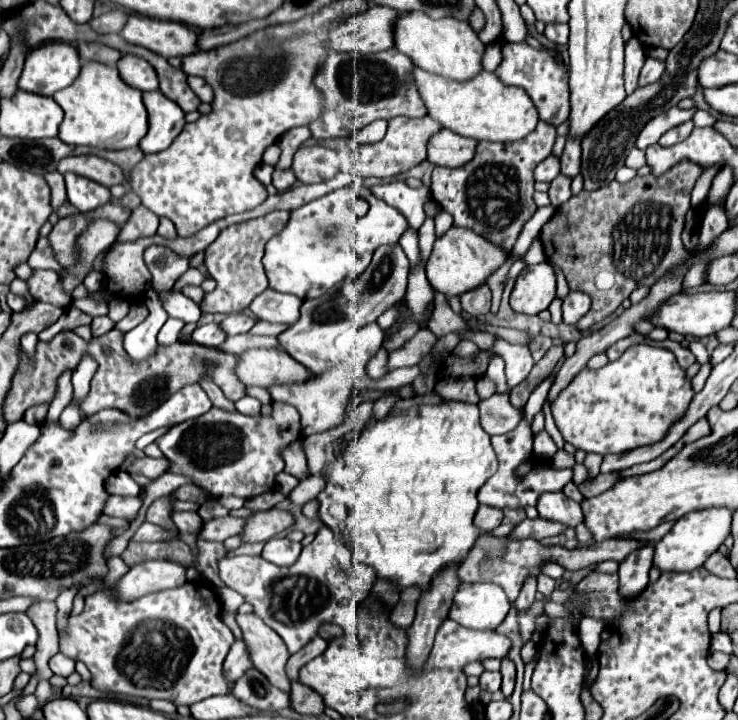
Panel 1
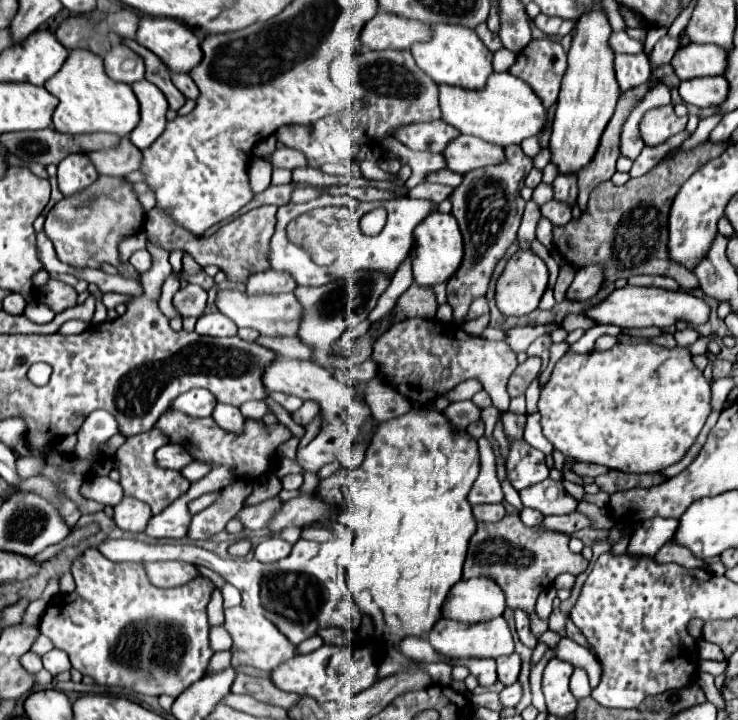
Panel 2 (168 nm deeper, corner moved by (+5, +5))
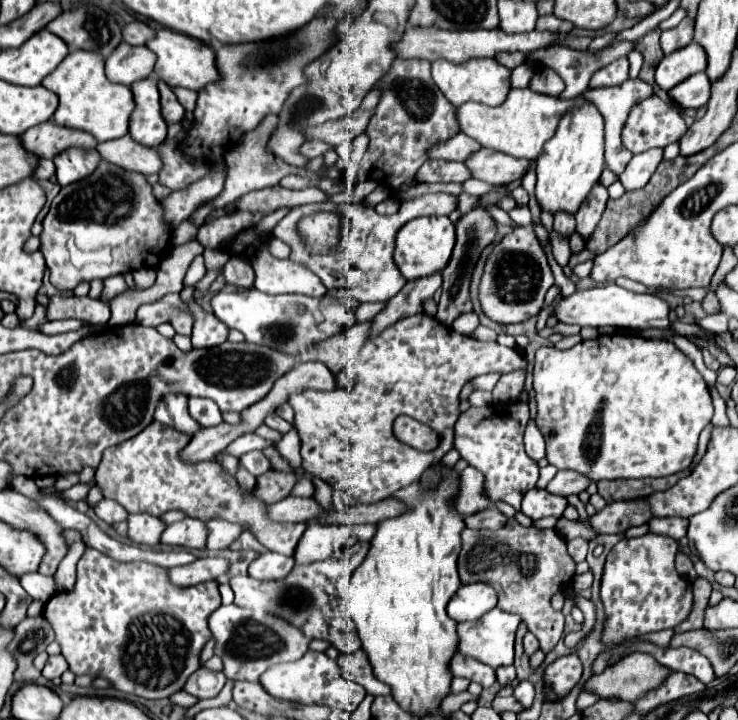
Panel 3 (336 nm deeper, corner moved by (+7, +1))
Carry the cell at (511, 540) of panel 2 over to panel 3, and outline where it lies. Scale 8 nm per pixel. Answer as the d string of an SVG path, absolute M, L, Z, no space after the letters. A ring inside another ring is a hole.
M508 519L506 527L496 531L474 531L464 529L462 531L462 549L458 555L458 573L460 581L466 583L488 583L498 591L498 605L502 611L516 613L522 617L522 621L528 625L530 633L534 633L540 641L540 649L548 655L556 643L562 637L564 631L564 615L554 611L550 605L550 597L556 591L562 591L574 577L576 563L566 551L566 541L560 539L560 535L554 529L536 529L536 527L522 527L516 519Z

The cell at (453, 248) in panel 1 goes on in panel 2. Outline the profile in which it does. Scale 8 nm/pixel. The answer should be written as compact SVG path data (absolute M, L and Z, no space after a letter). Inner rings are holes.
M432 213L428 215L414 231L414 255L412 255L412 269L414 269L414 281L420 287L434 287L438 283L446 283L460 267L464 259L464 241L458 229L458 223L452 215L444 213Z

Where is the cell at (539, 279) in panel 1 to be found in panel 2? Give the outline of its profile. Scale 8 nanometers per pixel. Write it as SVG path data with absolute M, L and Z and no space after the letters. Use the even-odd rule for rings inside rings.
M518 251L496 283L496 303L504 315L532 313L548 285L548 267L532 251Z

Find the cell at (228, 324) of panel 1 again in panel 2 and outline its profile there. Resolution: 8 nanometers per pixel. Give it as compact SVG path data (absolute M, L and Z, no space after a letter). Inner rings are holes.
M226 289L226 291L218 293L216 305L218 305L220 313L230 317L238 327L252 327L252 329L258 329L262 335L268 335L268 337L296 335L296 327L298 327L298 319L300 319L300 303L296 303L294 293L250 297L246 293L236 291L236 289Z

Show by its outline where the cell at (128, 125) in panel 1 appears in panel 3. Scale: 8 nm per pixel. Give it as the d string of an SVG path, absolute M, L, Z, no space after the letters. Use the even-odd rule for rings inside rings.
M72 51L60 67L42 79L42 85L60 97L58 109L52 117L58 125L88 131L98 143L112 141L128 133L128 117L134 111L132 91L126 85L110 83L106 79L102 55L94 55L92 51Z

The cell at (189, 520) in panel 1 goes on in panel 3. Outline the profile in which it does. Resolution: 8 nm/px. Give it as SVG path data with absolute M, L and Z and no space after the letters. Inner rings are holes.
M210 519L206 523L210 535L208 535L208 543L206 547L210 551L220 551L220 549L228 549L242 533L240 527L234 527L232 523L226 523L224 519Z

